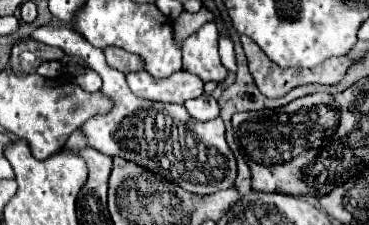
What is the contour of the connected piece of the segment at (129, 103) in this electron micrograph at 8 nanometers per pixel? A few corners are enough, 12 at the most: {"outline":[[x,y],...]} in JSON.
{"outline":[[67,27],[35,41],[81,57],[115,107],[81,127],[87,147],[185,191],[229,189],[225,125],[135,97],[103,51]]}

